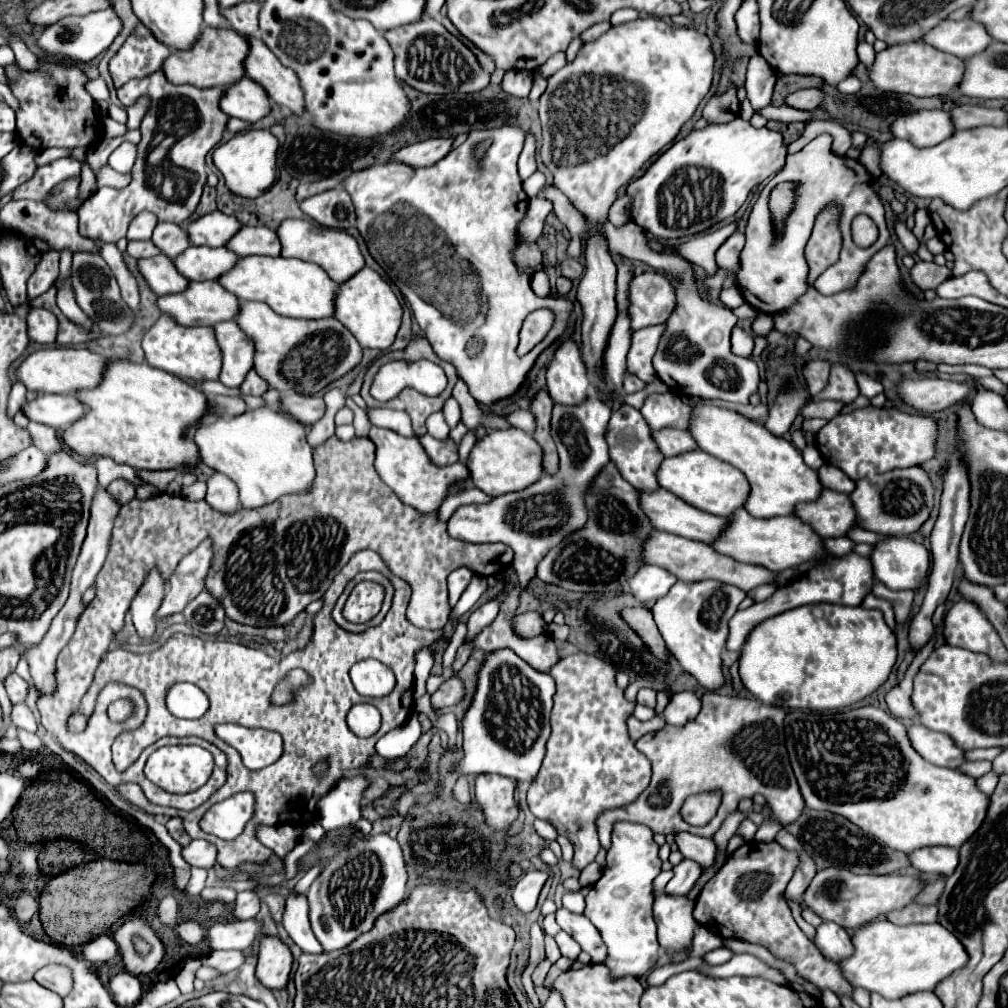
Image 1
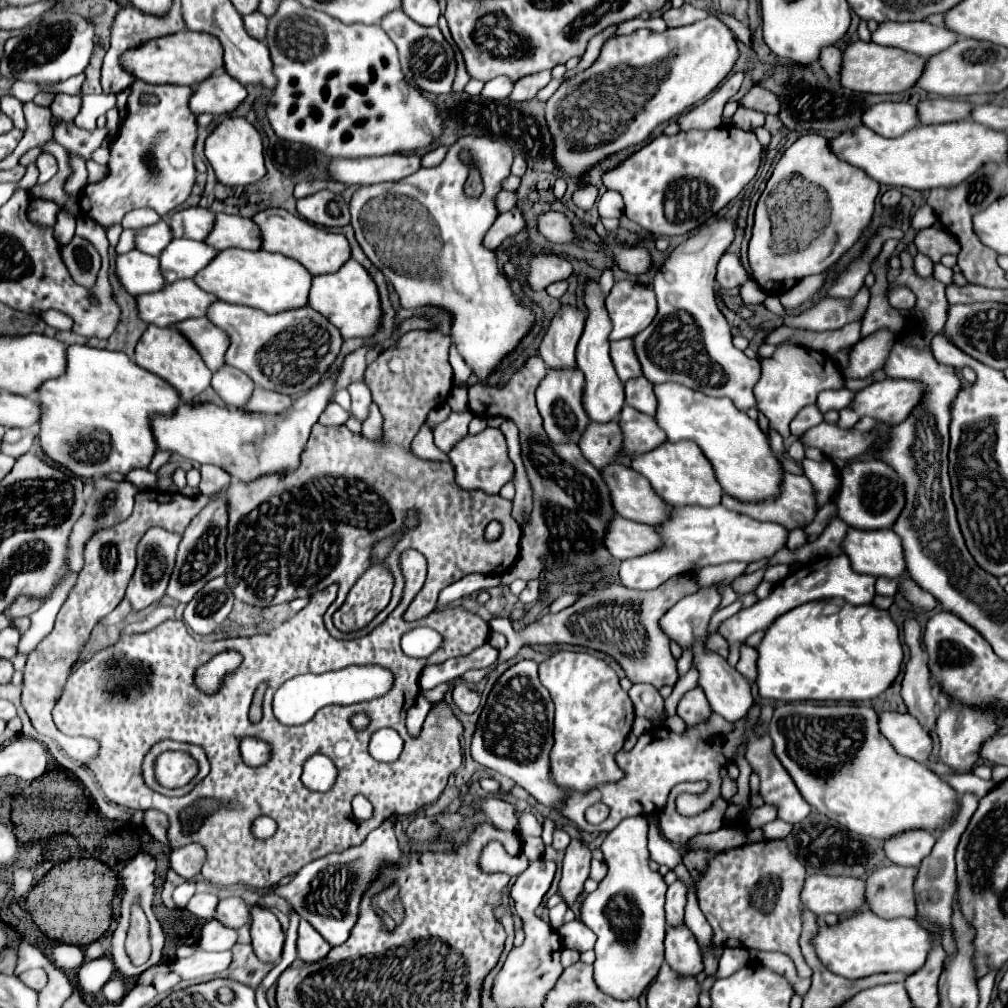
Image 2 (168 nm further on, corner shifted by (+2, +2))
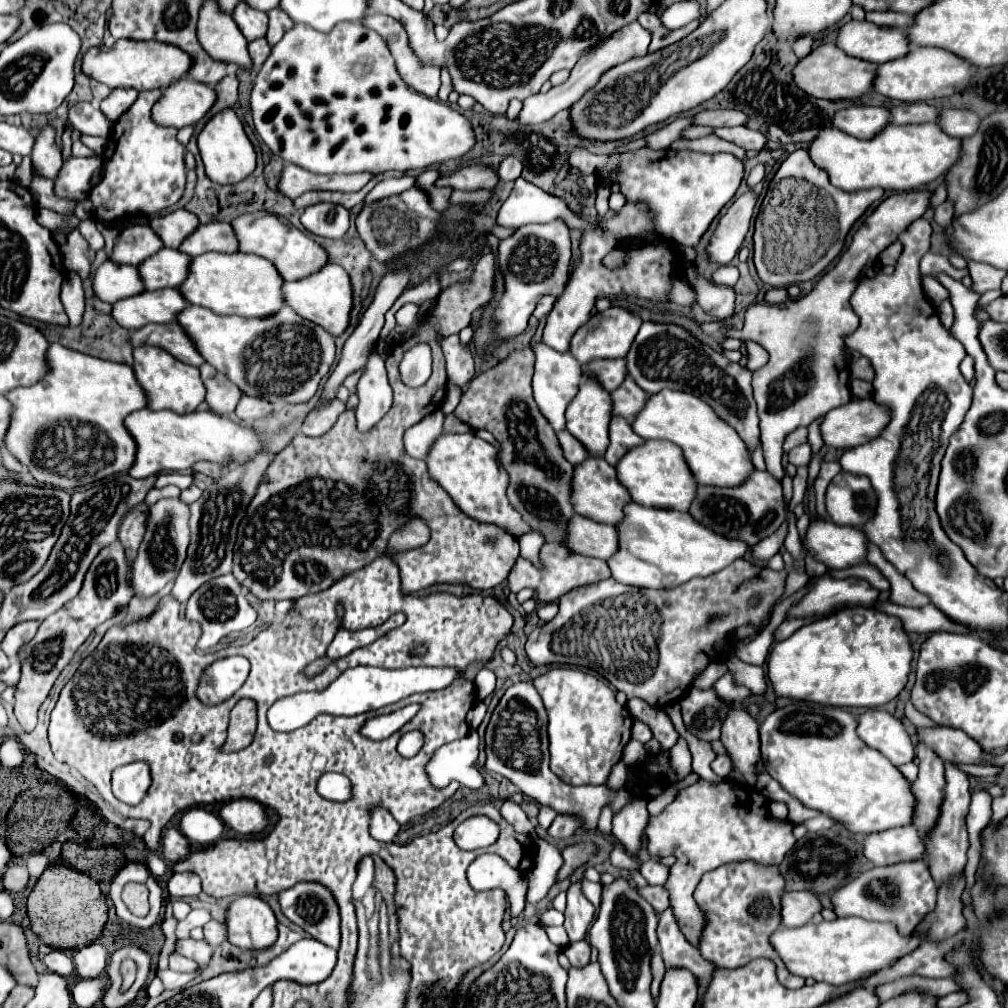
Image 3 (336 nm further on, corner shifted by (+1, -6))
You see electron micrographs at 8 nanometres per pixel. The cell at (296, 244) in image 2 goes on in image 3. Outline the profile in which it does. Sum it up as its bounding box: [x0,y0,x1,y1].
[231,213,329,281]

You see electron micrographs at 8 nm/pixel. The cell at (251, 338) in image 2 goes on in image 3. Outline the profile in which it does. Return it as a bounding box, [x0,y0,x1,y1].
[179,305,335,405]

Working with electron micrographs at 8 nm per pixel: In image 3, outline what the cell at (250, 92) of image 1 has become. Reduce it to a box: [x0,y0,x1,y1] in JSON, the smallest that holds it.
[153,77,217,129]

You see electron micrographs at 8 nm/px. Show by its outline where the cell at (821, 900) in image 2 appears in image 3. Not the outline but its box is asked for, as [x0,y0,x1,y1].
[783,891,823,927]

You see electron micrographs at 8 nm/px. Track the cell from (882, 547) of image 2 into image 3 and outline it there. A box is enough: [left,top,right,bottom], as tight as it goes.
[805,519,869,569]

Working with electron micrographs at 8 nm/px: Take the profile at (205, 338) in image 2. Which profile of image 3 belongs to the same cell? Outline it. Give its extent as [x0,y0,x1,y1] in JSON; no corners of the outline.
[131,323,205,367]

